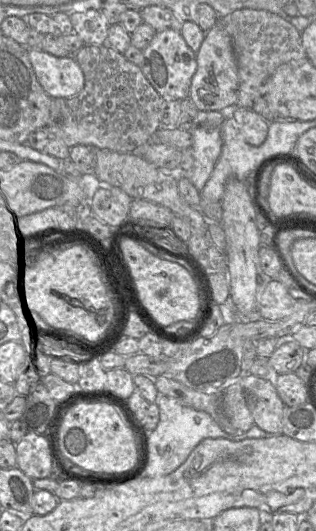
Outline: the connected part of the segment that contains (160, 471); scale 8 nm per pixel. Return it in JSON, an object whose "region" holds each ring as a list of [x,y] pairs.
{"region":[[[158,393],[155,403],[159,408],[160,419],[157,427],[151,433],[145,432],[143,465],[138,478],[161,477],[172,473],[185,462],[194,448],[207,438],[223,438],[237,442],[277,435],[269,434],[256,425],[243,434],[231,435],[222,430],[206,412],[182,405],[176,399]]]}

